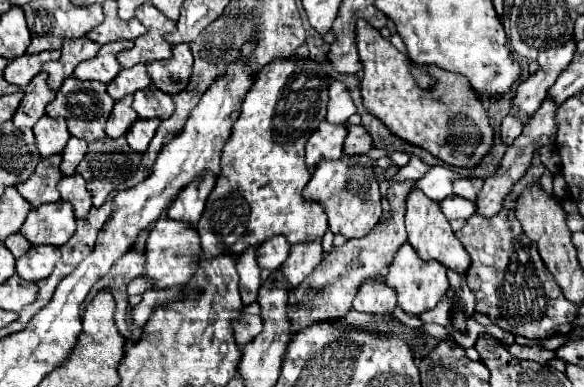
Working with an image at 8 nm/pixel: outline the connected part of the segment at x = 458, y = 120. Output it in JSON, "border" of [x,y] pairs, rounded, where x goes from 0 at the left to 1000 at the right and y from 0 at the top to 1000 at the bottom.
{"border":[[[611,49],[611,132],[622,168],[618,245],[632,292],[646,297],[676,349],[717,375],[779,432],[810,432],[844,375],[844,333],[820,245],[803,220],[800,199],[735,168],[731,183],[741,225],[721,230],[704,194],[707,158],[680,132],[652,85],[625,49]]]}

